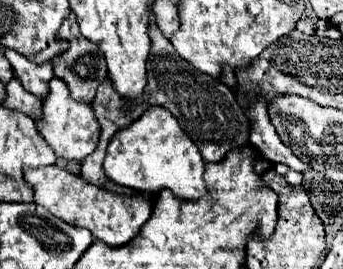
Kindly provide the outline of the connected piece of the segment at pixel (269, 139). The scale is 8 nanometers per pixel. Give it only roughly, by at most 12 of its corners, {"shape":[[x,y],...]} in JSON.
{"shape":[[263,101],[245,115],[251,145],[273,163],[307,171],[307,165],[283,145]]}

